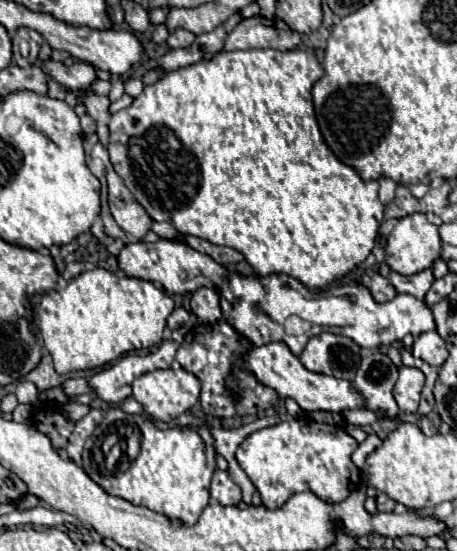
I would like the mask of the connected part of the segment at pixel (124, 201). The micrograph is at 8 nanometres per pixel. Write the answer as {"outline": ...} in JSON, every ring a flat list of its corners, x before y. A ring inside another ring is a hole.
{"outline":[[99,143,96,144,91,156,98,155,103,158,103,163,107,164,107,182,109,182,109,208,111,214,115,218,115,222,131,236,135,238,143,238,149,230,151,230,151,216,145,212,145,208,141,204,137,204,131,196,131,192,125,188,123,180,115,174,112,164,109,159,109,154,106,148]]}

